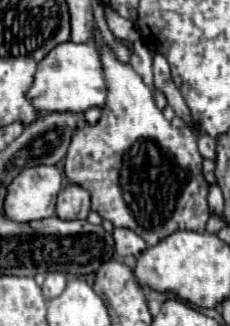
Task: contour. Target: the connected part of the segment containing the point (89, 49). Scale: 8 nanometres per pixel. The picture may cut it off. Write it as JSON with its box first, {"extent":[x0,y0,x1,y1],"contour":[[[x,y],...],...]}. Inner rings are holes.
{"extent":[29,41,107,113],"contour":[[[65,41],[61,47],[55,47],[37,69],[37,79],[29,89],[31,103],[45,113],[85,113],[91,107],[103,109],[107,103],[107,85],[101,65],[101,53],[93,43],[73,43]]]}

